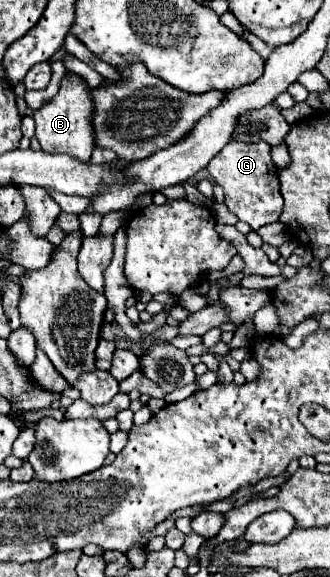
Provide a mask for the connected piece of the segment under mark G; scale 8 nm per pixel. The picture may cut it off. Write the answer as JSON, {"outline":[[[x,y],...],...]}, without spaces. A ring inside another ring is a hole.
{"outline":[[[231,141],[219,151],[217,159],[211,159],[211,163],[207,165],[213,181],[219,183],[225,191],[225,205],[229,207],[229,211],[237,215],[239,221],[249,223],[251,229],[275,223],[283,209],[277,167],[269,155],[269,149],[271,147],[265,141],[257,141],[251,145]]]}

